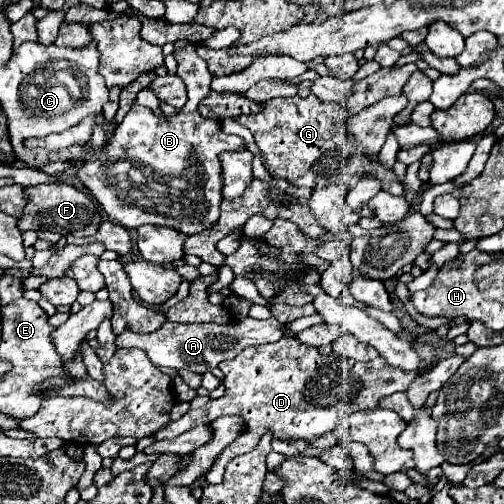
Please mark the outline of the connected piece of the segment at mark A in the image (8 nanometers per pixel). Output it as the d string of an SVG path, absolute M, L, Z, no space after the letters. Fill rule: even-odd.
M251 317L231 321L229 325L215 325L215 323L201 323L201 325L181 325L181 323L169 323L165 321L161 329L145 335L145 333L133 333L125 331L117 335L117 347L139 347L143 349L151 363L157 367L169 367L169 369L193 369L195 373L205 373L215 369L221 361L237 357L245 347L249 345L265 345L275 343L283 337L281 323L271 317L267 321L257 321Z

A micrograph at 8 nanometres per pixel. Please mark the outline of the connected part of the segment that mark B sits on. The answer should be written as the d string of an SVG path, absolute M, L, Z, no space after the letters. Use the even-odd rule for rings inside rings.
M185 45L173 55L177 59L177 75L186 85L187 105L177 115L161 119L153 115L151 109L135 103L107 145L107 161L139 161L155 169L155 173L103 173L103 161L101 171L97 169L99 161L85 161L87 165L81 169L83 173L75 173L75 177L85 189L91 191L109 219L125 229L137 229L151 223L181 229L181 233L193 235L213 225L219 215L219 205L223 201L219 155L223 151L245 149L245 143L241 137L225 135L219 121L199 115L197 105L209 95L213 77L194 46ZM89 163L95 163L95 171ZM191 167L195 167L195 171L187 173Z

